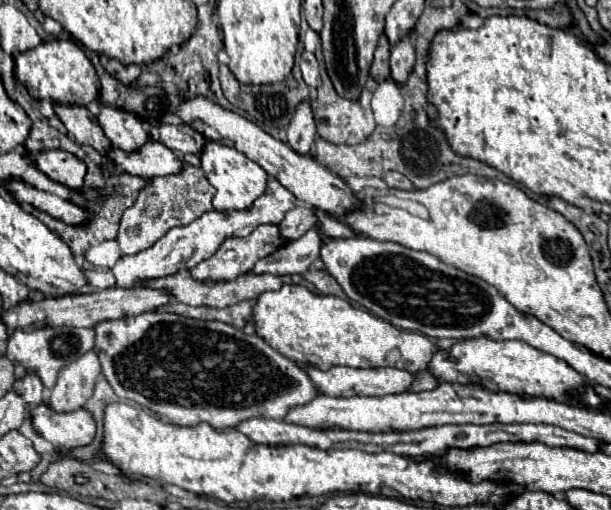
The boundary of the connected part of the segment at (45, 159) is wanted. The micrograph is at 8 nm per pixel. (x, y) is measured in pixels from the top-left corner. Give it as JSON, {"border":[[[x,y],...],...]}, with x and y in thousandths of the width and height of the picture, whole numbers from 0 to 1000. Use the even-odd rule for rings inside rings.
{"border":[[[74,294],[64,302],[64,310],[57,310],[57,329],[83,353],[113,365],[116,373],[136,357],[139,341],[139,322],[116,310],[116,302],[103,302],[103,294]]]}

